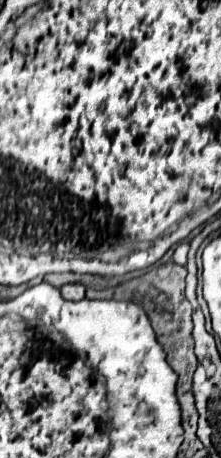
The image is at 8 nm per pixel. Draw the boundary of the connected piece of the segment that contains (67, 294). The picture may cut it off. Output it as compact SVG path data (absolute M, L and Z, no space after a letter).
M65 284L61 288L61 294L65 300L83 300L85 298L85 286L83 284Z

